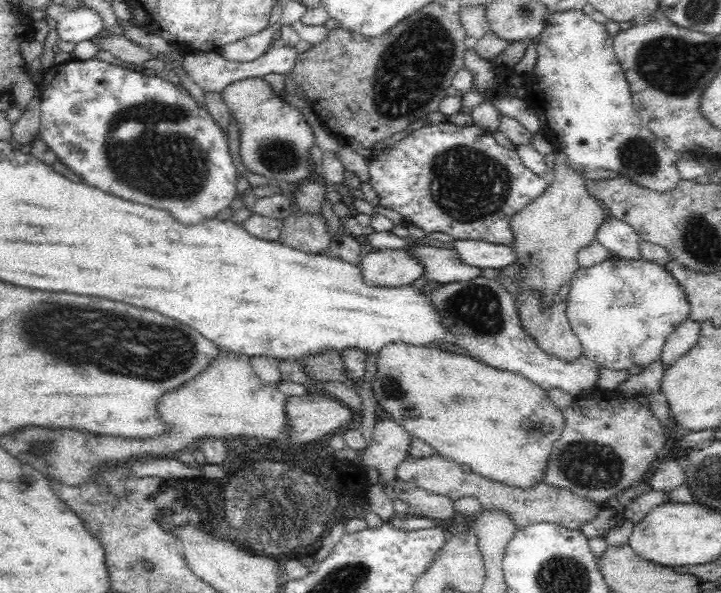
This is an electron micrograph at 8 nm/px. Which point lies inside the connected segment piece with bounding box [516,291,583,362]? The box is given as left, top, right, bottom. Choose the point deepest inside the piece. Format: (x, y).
(549, 326)

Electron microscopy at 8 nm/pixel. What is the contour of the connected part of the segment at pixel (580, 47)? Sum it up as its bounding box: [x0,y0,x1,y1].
[522,11,684,191]

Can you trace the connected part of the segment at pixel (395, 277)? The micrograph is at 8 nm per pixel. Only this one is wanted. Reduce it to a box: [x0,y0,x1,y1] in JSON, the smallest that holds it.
[358,249,424,287]

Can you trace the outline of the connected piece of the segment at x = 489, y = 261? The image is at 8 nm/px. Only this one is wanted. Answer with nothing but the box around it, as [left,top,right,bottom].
[452,239,515,268]

